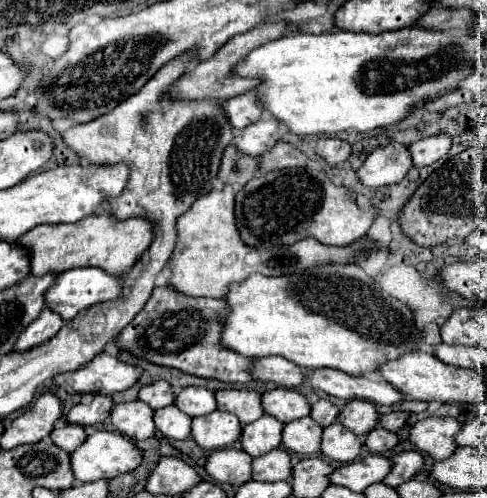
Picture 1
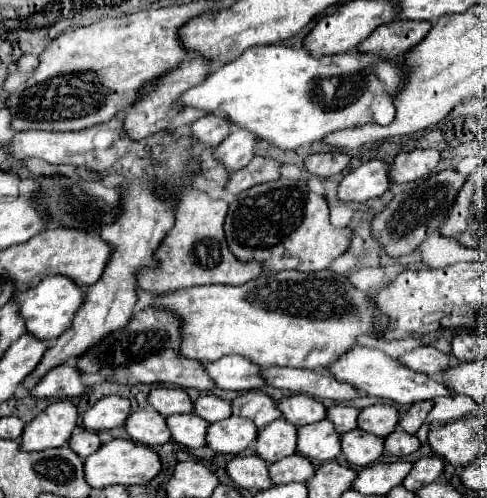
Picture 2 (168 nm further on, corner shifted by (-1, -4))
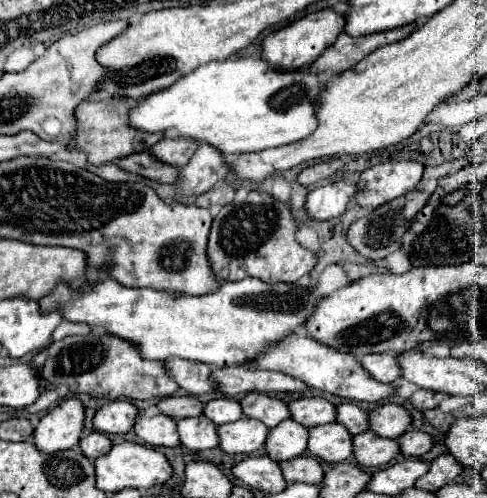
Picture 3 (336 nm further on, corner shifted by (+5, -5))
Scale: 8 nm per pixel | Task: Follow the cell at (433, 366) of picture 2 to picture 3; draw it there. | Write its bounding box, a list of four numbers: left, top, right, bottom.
[359,353,401,383]

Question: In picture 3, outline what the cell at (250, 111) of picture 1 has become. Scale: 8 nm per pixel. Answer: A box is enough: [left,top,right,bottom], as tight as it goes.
[151,137,199,169]

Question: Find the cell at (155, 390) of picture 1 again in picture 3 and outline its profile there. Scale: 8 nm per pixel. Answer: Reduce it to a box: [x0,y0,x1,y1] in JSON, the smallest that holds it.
[157,397,203,419]

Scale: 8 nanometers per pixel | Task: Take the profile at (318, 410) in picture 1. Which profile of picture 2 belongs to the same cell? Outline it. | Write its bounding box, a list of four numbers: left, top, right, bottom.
[327,404,359,434]

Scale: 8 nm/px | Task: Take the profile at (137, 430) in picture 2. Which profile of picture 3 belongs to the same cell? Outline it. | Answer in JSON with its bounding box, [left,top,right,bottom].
[133,415,181,447]

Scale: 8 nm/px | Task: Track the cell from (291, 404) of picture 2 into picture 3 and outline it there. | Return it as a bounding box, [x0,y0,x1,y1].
[289,397,337,427]

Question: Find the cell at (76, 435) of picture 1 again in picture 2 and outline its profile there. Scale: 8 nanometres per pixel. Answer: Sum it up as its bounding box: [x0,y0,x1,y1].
[69,430,101,460]

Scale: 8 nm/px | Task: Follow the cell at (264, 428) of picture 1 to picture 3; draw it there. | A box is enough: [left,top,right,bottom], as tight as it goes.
[265,419,309,461]

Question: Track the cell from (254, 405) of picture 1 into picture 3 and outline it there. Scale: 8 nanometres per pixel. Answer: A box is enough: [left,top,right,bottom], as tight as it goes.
[241,393,289,427]

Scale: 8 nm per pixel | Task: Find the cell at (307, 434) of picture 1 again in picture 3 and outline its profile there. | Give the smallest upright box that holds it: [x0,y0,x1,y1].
[307,423,353,463]

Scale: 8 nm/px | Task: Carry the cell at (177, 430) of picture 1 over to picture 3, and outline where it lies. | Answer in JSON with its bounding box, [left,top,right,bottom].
[177,417,219,451]

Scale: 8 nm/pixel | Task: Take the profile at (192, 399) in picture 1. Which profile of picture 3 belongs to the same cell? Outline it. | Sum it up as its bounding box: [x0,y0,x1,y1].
[205,399,243,425]

